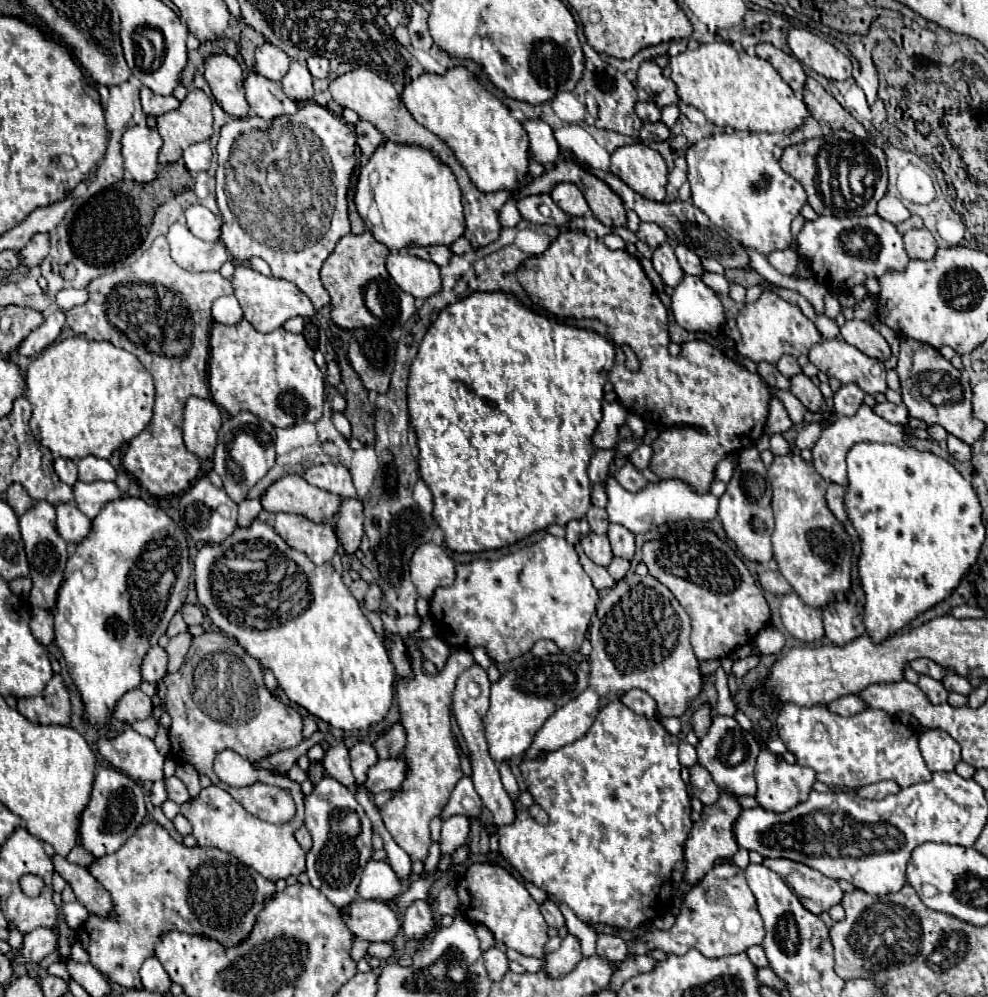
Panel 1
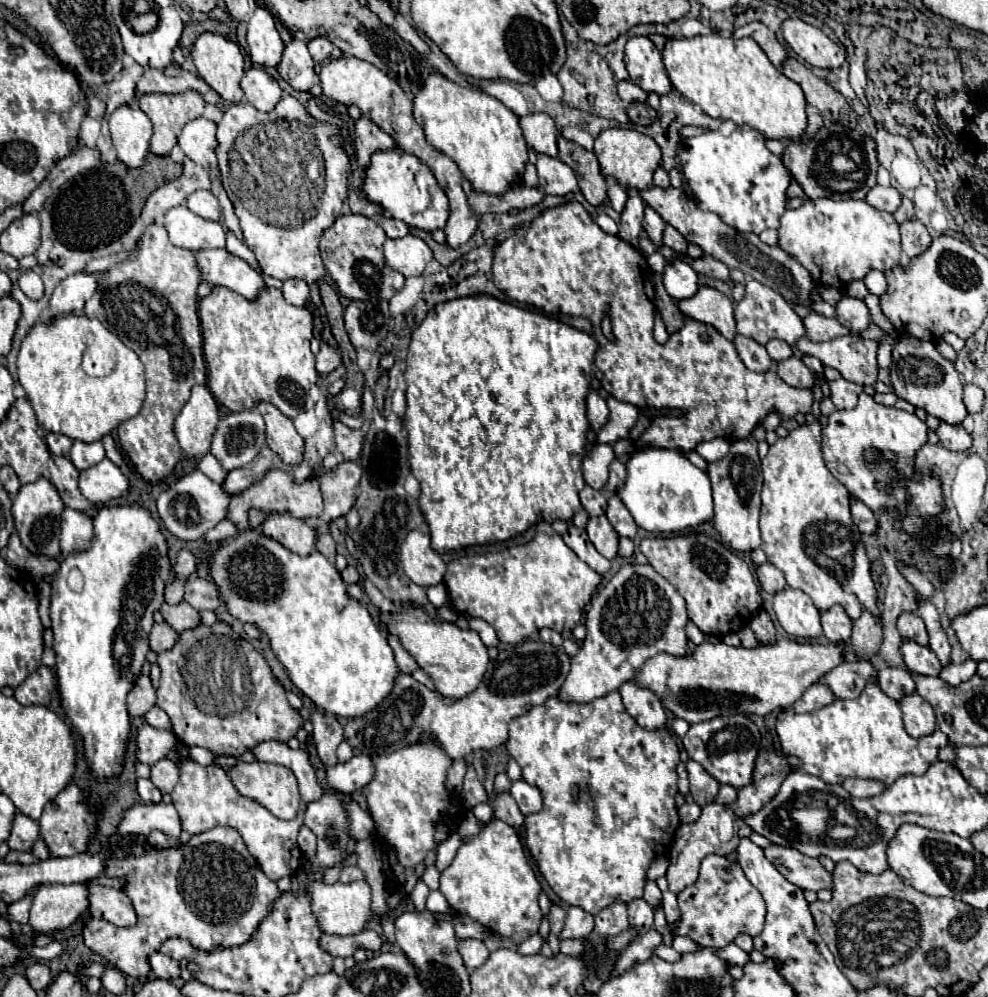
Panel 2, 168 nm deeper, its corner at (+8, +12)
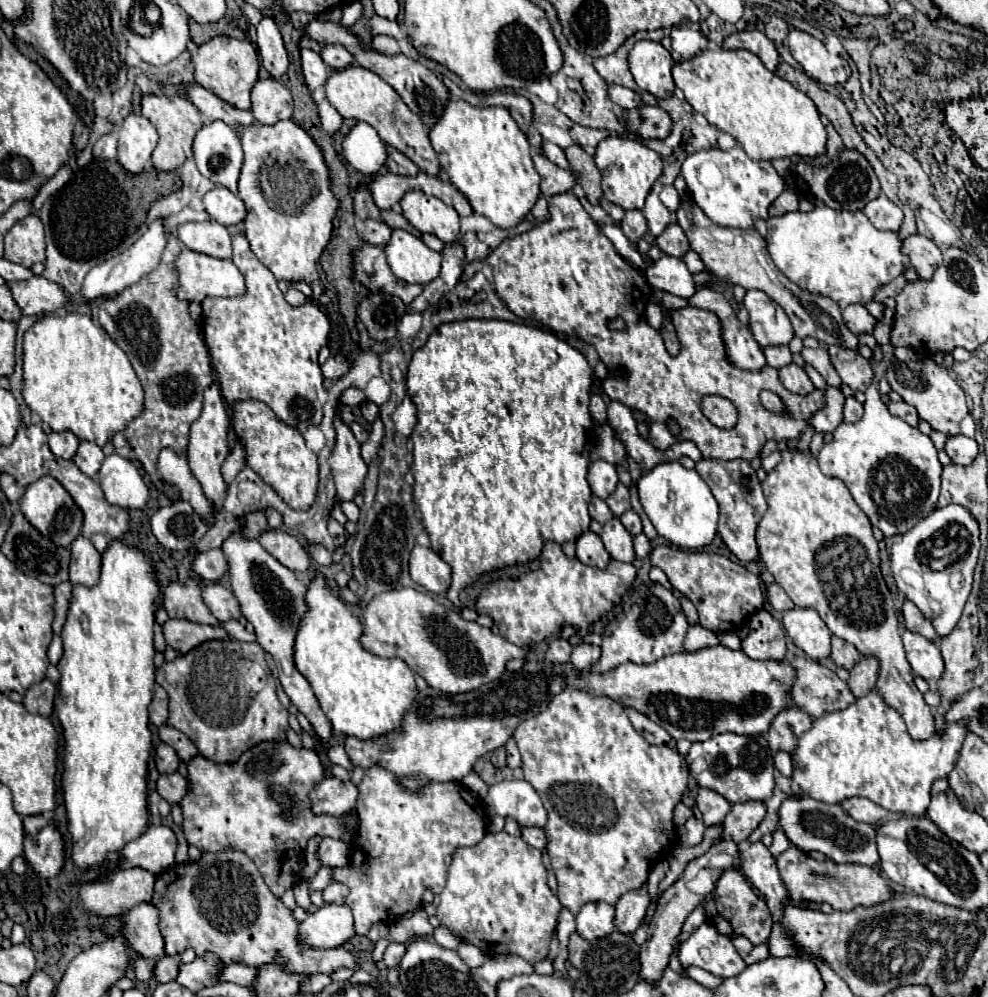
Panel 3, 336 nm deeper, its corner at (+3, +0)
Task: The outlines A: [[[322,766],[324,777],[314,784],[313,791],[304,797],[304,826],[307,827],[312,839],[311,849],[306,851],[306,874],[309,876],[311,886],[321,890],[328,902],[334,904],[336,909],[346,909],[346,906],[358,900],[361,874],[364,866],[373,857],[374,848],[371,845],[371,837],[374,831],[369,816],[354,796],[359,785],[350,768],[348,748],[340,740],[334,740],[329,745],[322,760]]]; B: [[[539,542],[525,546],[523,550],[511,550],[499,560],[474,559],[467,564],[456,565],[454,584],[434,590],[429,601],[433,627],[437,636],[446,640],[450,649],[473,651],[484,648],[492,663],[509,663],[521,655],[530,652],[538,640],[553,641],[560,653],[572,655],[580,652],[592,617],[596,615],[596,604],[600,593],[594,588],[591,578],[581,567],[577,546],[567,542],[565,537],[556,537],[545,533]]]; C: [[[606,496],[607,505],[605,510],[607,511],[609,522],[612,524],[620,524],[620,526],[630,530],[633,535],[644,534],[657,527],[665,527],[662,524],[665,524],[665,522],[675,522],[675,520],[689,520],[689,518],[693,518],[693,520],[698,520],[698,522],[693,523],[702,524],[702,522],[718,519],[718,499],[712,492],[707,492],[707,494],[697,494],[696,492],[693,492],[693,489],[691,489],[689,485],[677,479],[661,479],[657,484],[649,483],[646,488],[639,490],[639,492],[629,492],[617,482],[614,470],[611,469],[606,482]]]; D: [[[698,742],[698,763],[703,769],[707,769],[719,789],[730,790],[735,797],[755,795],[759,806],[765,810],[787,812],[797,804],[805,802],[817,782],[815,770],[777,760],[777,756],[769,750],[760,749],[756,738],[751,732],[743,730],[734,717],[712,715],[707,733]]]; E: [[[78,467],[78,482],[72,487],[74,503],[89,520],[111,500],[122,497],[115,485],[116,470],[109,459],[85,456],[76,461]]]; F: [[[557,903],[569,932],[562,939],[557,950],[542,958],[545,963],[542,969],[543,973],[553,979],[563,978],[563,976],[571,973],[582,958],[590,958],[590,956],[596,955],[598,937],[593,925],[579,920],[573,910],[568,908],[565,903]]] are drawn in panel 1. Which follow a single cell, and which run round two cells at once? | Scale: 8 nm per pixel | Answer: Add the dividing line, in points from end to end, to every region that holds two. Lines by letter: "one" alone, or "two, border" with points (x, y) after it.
A: two, border (325, 774), (334, 777), (353, 795)
B: one
C: one
D: two, border (760, 749), (754, 768), (755, 794)
E: two, border (78, 481), (96, 480), (113, 481)
F: two, border (568, 934), (570, 933), (576, 939), (580, 953), (584, 957)

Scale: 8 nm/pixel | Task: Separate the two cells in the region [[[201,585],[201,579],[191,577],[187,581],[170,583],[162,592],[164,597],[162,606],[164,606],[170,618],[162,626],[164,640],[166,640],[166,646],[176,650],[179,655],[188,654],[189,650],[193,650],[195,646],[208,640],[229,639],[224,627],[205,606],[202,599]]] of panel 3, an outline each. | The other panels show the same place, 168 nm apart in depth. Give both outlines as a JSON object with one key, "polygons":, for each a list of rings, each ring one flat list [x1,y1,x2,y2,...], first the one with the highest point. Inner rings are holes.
{"polygons":[[[191,577,187,581,170,583,163,590,162,606,170,619,183,619,210,626,220,624,203,602,201,585,201,579]],[[169,619,162,626,166,646,176,650,179,655,188,654,195,646,208,640,229,639,228,633,221,624,210,626,189,622,183,619]]]}

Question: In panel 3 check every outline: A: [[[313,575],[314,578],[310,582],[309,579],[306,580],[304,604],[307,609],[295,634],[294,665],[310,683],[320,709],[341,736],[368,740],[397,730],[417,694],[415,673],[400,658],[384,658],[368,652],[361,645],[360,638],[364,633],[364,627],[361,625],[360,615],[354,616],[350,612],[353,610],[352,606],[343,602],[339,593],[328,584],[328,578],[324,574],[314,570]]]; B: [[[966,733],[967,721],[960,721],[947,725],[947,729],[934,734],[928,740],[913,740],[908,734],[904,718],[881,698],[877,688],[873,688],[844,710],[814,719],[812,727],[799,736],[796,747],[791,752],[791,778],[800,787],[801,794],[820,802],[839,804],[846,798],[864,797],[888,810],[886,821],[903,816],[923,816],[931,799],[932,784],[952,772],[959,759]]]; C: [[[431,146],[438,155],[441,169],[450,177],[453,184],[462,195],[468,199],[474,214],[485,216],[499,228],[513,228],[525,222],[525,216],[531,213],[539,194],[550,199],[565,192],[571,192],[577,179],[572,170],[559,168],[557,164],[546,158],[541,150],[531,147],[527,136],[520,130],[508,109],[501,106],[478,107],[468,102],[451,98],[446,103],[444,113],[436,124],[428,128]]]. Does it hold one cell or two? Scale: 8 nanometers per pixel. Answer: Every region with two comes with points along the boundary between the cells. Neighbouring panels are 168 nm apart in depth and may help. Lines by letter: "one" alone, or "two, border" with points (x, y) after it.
A: one
B: one
C: two, border (532, 148), (531, 158), (533, 167), (539, 176), (541, 193)

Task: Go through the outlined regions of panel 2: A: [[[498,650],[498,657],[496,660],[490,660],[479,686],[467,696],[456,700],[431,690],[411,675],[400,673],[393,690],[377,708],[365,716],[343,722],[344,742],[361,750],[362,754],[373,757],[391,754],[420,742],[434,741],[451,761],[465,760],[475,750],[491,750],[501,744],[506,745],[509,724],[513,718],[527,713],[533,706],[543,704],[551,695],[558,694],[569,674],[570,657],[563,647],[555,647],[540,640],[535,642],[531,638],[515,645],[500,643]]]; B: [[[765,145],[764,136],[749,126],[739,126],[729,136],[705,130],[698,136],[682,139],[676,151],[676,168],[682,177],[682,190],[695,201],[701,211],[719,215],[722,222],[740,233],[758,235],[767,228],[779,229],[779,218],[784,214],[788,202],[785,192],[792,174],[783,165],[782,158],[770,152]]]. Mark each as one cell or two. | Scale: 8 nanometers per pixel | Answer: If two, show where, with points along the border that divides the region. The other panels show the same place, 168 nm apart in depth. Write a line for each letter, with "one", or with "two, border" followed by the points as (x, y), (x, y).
A: one
B: one

